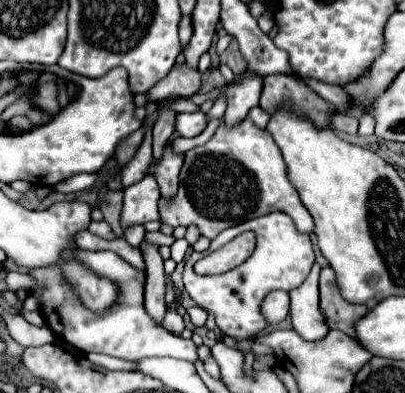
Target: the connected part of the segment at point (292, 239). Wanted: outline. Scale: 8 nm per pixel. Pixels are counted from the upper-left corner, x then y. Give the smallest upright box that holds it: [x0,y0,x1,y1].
[184,213,314,341]

